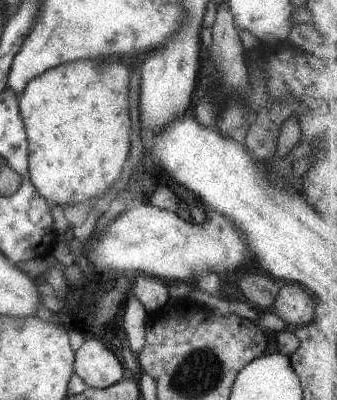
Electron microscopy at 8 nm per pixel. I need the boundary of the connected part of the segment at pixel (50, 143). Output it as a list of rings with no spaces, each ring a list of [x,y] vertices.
[[[106,58],[102,62],[100,60],[74,60],[74,62],[60,64],[36,76],[33,80],[30,80],[23,94],[19,96],[19,112],[27,135],[27,148],[29,149],[28,165],[30,181],[36,193],[52,205],[61,205],[63,208],[66,208],[69,205],[82,204],[86,200],[90,200],[90,198],[108,194],[112,188],[115,190],[121,183],[121,177],[131,150],[131,120],[128,114],[128,74],[130,74],[130,68],[122,66],[122,62],[108,62]]]

